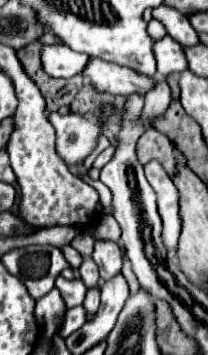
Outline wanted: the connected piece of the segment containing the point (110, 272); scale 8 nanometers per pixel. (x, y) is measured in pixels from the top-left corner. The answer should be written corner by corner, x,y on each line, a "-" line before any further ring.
97,239
95,241
95,251
93,251
93,261
99,265
101,281
111,279
113,275
121,273
121,249
115,241
109,239

